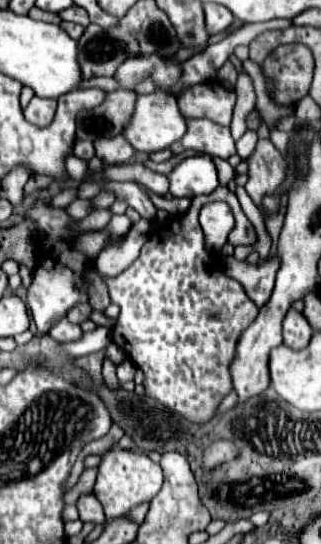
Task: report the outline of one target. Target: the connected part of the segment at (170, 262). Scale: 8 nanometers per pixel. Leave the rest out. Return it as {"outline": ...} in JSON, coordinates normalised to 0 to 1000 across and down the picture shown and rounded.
{"outline":[[[679,344],[648,358],[604,362],[592,384],[561,403],[536,399],[511,417],[467,428],[467,439],[442,450],[430,476],[405,491],[361,509],[324,513],[343,553],[374,564],[374,583],[355,597],[355,631],[374,642],[414,645],[408,660],[452,691],[452,726],[536,756],[555,756],[555,763],[611,781],[654,774],[685,737],[723,719],[704,671],[717,671],[729,656],[748,612],[804,579],[804,564],[773,550],[754,524],[710,509],[642,458],[642,436],[617,410],[617,392],[642,369],[741,373],[735,358],[710,344]]]}

